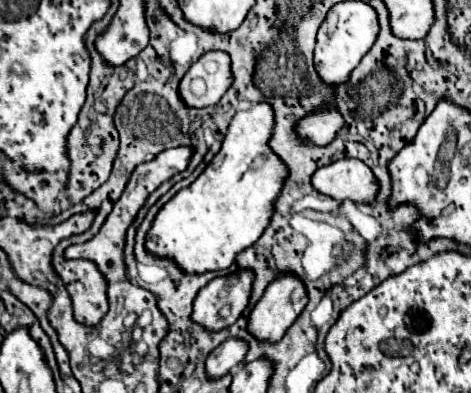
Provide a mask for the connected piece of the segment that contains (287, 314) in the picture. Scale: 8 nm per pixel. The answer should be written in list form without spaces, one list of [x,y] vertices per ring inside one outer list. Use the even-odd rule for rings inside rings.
[[[294,274],[280,276],[280,278],[276,278],[276,282],[272,282],[272,284],[266,288],[264,296],[260,298],[260,302],[252,308],[252,312],[250,312],[250,316],[248,316],[248,326],[246,326],[246,328],[248,328],[248,332],[250,332],[256,340],[274,344],[274,342],[278,342],[278,340],[286,334],[286,330],[294,324],[294,320],[298,318],[298,314],[304,310],[306,302],[308,302],[308,296],[306,296],[306,288],[302,286],[300,278],[294,276]]]

